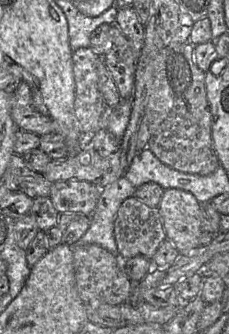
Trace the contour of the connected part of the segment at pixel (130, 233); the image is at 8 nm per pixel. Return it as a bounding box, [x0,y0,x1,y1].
[114,196,166,261]

